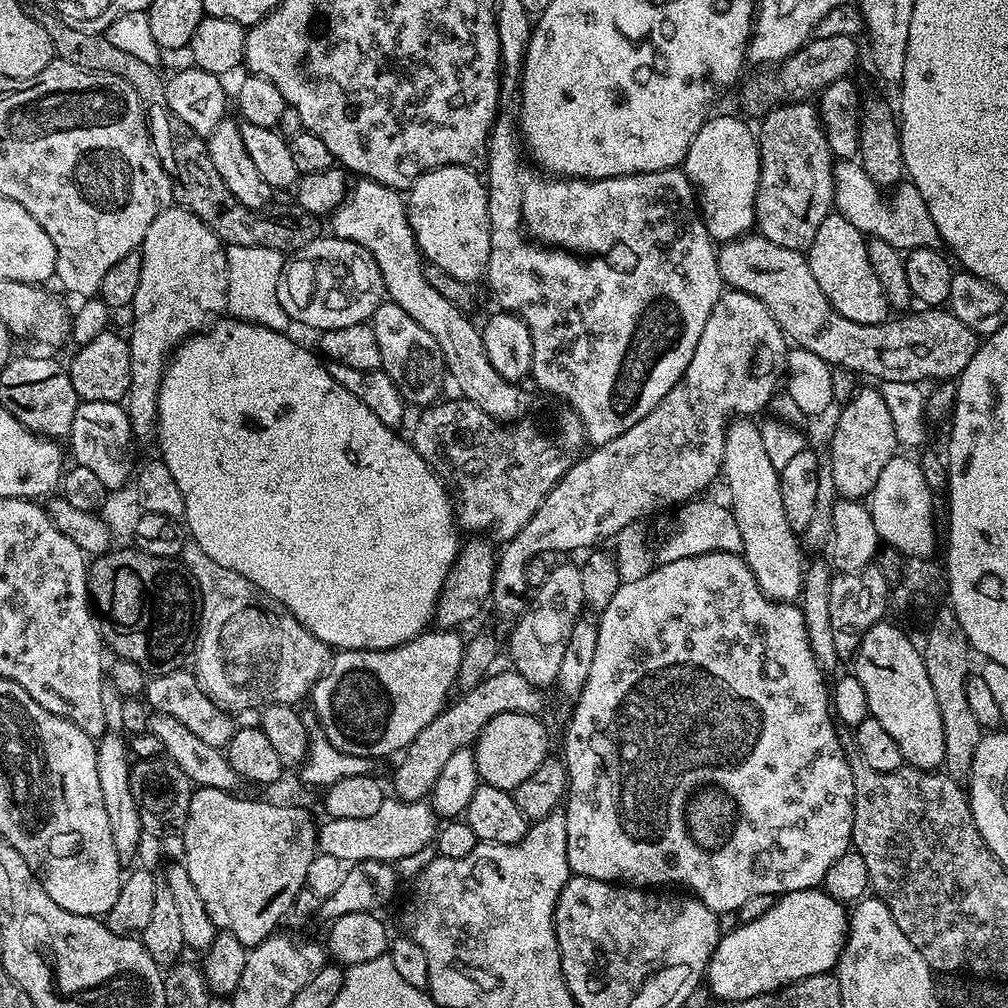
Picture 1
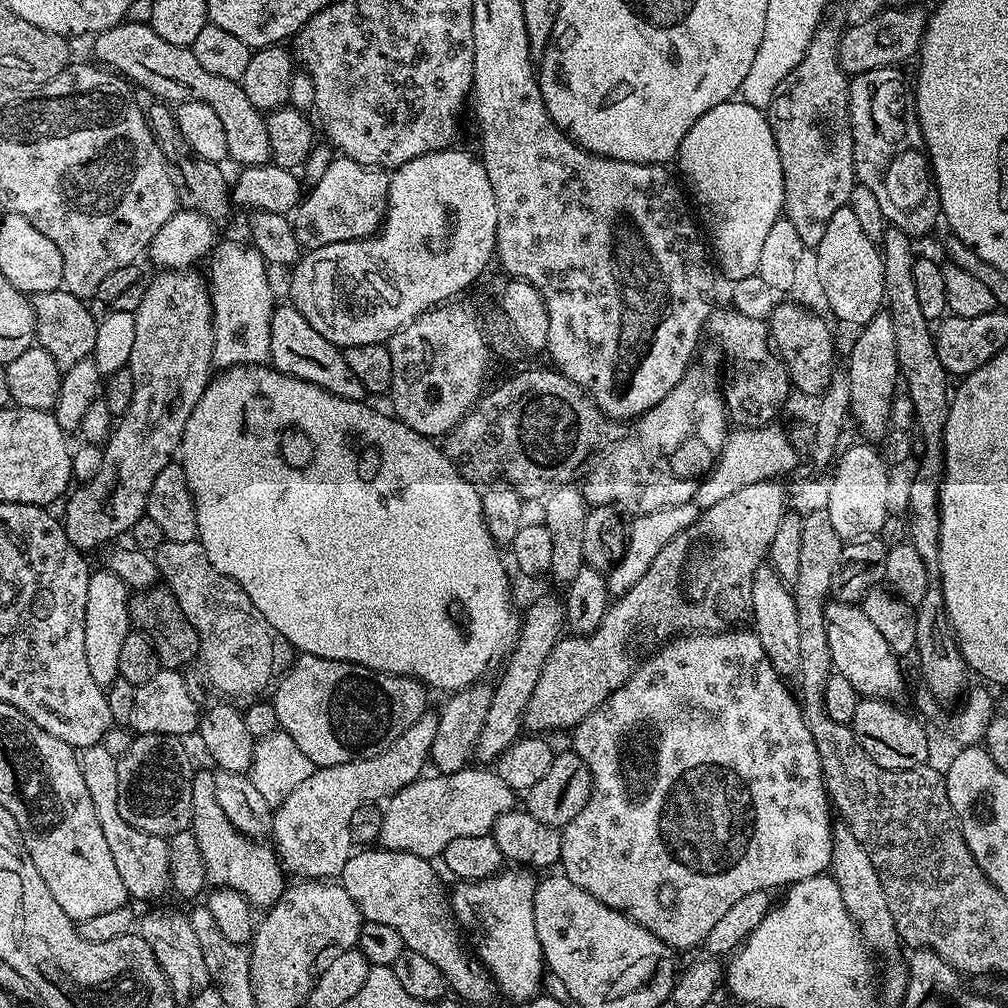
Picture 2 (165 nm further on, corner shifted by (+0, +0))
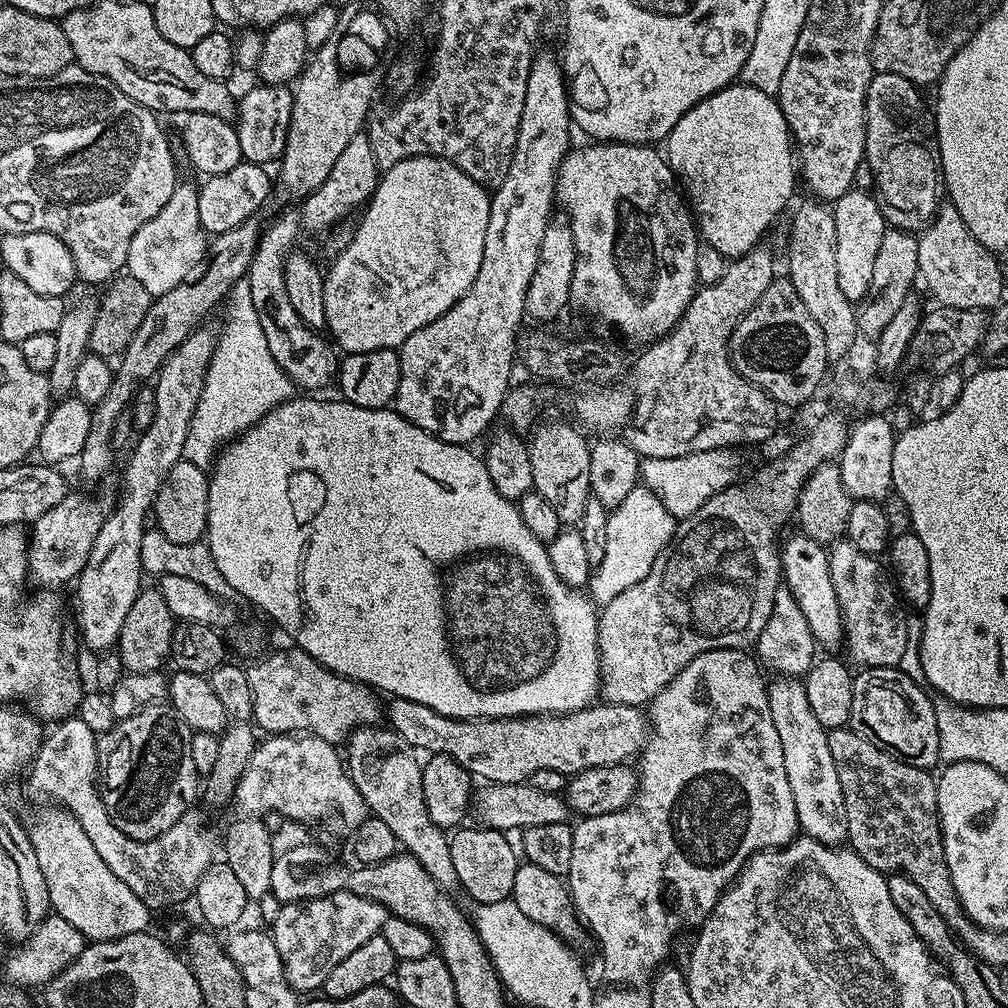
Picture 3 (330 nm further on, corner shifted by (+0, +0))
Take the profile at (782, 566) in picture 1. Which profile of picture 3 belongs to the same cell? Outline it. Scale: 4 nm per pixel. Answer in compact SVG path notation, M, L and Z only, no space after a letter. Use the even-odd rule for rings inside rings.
M781 676L773 681L768 684L770 718L774 718L774 730L778 730L782 742L782 762L786 762L786 778L790 778L800 832L823 844L843 845L848 839L846 802L838 782L838 766L834 766L834 754L830 754L829 729L818 722L799 679Z

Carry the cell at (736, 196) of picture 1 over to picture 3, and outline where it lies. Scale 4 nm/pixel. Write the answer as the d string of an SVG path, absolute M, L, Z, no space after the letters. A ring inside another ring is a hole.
M733 82L686 110L686 114L678 118L674 130L670 130L666 137L667 144L668 165L672 167L672 173L694 209L699 235L703 243L707 247L709 244L720 256L735 258L757 247L763 241L760 239L767 234L768 227L787 206L792 187L798 184L794 141L777 97L762 94L762 90L751 88L743 82Z

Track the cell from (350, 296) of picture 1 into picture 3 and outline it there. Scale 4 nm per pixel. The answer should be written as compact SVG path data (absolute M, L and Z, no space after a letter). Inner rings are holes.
M433 155L411 156L398 162L381 175L372 192L371 200L363 209L364 217L361 218L356 233L354 231L351 233L348 243L337 251L340 253L337 254L336 261L329 266L328 272L326 268L323 273L326 332L341 353L365 352L379 348L399 349L400 345L406 342L406 338L410 338L410 334L414 334L414 330L422 330L422 326L426 326L442 314L446 314L446 310L450 310L450 306L454 306L454 302L458 302L468 293L474 278L478 278L478 266L482 266L482 250L486 246L486 222L490 222L494 207L493 201L488 201L488 192L489 189L485 185L474 182L474 178L467 176L450 160L443 160Z

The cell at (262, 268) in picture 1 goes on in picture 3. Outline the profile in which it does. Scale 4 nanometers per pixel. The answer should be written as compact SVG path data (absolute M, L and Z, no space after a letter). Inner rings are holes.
M247 279L240 280L229 290L223 310L224 325L218 328L206 382L183 447L183 460L205 470L212 466L222 445L252 428L266 413L294 394L292 379L274 362L274 354L270 354L270 346L266 346L266 334L262 334L258 323Z

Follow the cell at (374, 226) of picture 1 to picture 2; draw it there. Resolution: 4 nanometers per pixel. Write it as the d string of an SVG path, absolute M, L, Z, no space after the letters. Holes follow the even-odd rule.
M337 155L330 166L326 166L326 174L322 174L322 178L318 178L318 182L307 189L306 195L294 209L292 229L296 231L301 249L311 250L330 246L334 242L362 240L366 236L376 235L384 223L384 213L388 210L389 179L389 173L383 168L367 168L365 164L354 162L348 156Z

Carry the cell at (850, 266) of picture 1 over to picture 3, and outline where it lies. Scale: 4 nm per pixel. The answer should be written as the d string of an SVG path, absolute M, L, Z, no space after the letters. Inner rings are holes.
M853 190L842 194L842 198L838 198L831 205L831 209L836 235L834 254L838 265L838 287L848 300L860 302L867 297L870 290L870 278L874 275L874 257L882 247L882 234L886 227L880 201L871 191Z

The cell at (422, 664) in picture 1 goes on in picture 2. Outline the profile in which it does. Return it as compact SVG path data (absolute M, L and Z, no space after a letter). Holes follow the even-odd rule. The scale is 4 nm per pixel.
M300 654L280 677L270 702L276 711L278 728L294 738L295 745L316 768L324 768L386 750L429 707L427 694L425 685L412 676L395 676L389 672L375 672L361 664Z

